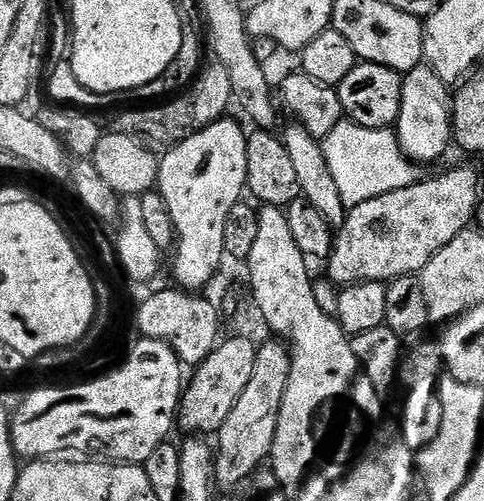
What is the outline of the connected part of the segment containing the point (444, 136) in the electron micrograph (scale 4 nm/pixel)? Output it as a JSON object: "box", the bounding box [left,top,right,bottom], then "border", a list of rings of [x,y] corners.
{"box":[395,64,454,164],"border":[[[427,64],[414,67],[408,74],[403,75],[402,102],[400,104],[400,115],[396,117],[395,132],[398,144],[402,152],[411,161],[417,164],[429,164],[436,162],[451,147],[454,142],[452,133],[452,99],[449,83],[442,81]]]}

